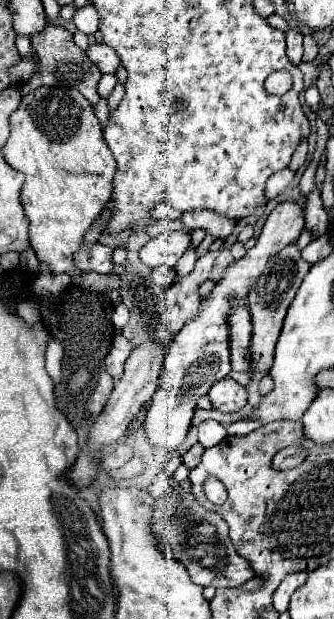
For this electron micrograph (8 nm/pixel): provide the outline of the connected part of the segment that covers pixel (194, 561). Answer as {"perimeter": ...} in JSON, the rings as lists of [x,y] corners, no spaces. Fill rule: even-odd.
{"perimeter":[[[176,487],[172,493],[160,497],[154,503],[154,515],[152,515],[152,533],[160,541],[160,549],[174,557],[174,561],[184,563],[188,575],[196,585],[202,587],[238,587],[244,581],[254,577],[254,571],[250,569],[248,561],[240,557],[234,551],[234,545],[228,537],[228,525],[218,517],[218,513],[208,511],[198,499]]]}

